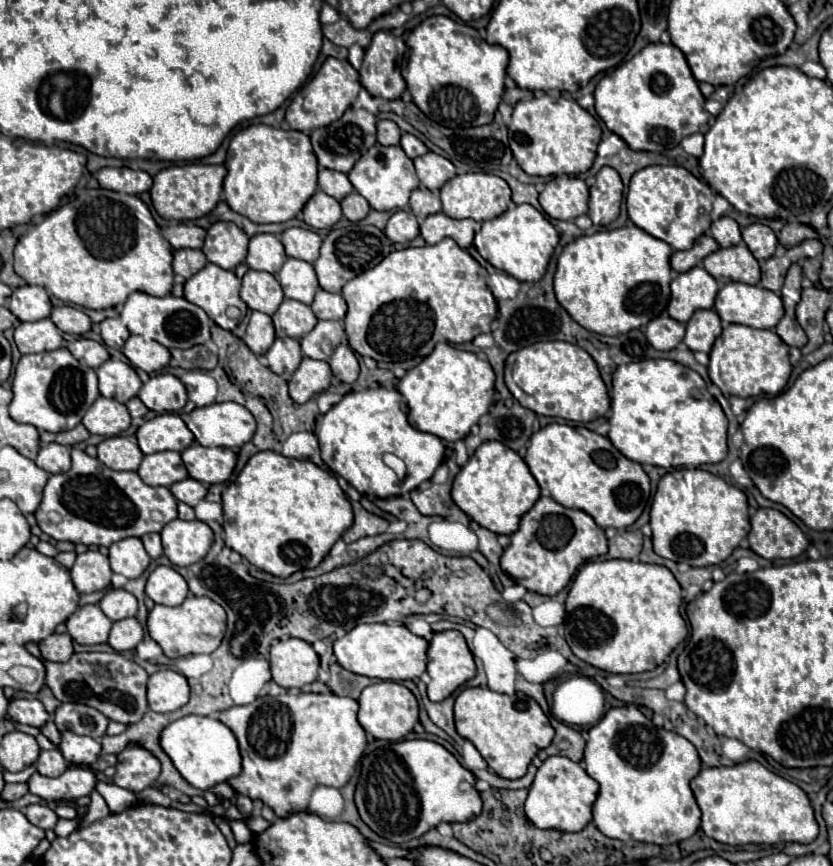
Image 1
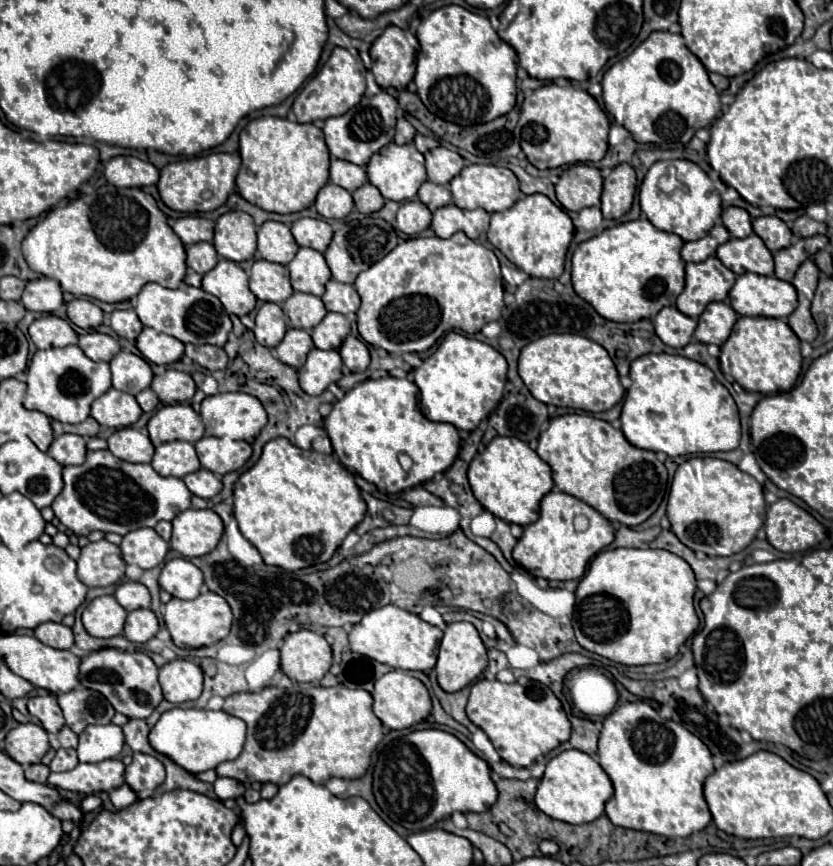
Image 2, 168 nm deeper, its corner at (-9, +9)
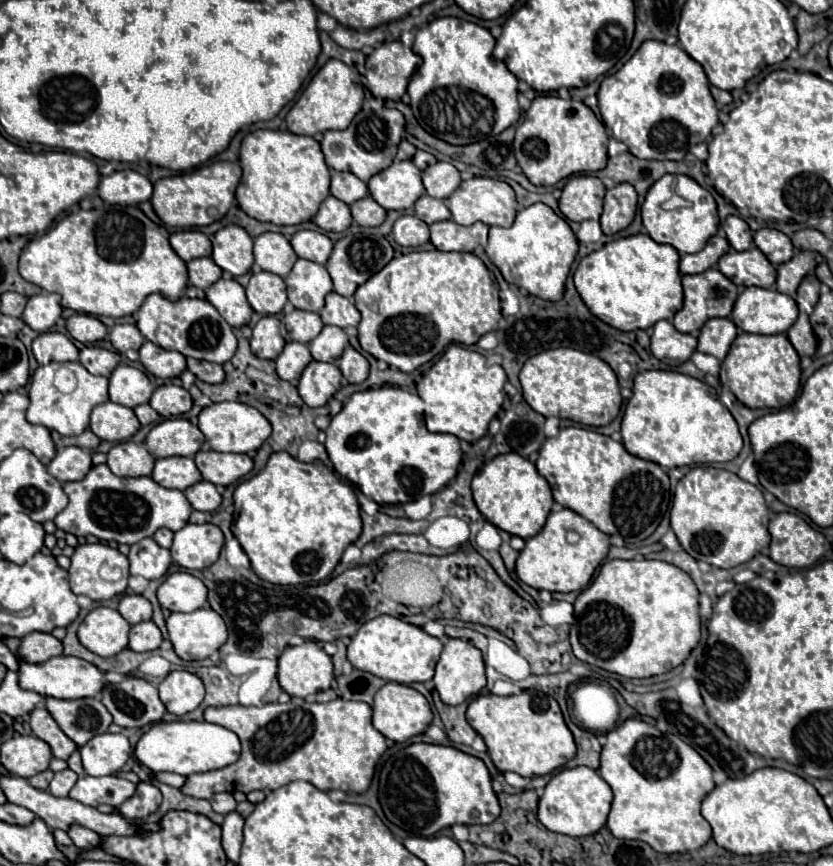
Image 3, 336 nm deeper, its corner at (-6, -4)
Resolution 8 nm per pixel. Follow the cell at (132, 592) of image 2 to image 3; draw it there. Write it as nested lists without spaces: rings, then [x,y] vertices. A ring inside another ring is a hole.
[[[124,595],[118,605],[118,613],[130,623],[136,625],[140,621],[152,619],[152,605],[142,595]]]

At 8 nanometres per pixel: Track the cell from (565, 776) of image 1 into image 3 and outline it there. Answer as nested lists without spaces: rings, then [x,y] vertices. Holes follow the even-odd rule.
[[[572,767],[558,771],[544,787],[544,795],[538,803],[538,819],[546,829],[554,833],[562,833],[568,837],[586,837],[594,835],[600,827],[606,825],[610,805],[610,785],[598,775],[598,771],[588,767]]]

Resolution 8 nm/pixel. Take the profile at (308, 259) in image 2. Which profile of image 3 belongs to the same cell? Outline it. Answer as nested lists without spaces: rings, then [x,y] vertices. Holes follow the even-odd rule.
[[[298,259],[288,277],[284,277],[288,287],[288,299],[296,309],[320,311],[324,307],[326,293],[332,291],[332,279],[324,265],[314,261]]]

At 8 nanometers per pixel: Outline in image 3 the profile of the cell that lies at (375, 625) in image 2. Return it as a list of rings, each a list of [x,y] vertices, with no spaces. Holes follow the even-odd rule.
[[[380,615],[372,621],[366,621],[348,645],[348,661],[356,669],[368,671],[386,681],[396,681],[406,685],[414,681],[420,681],[420,683],[430,681],[434,677],[434,667],[440,653],[442,653],[440,639],[428,635],[422,627],[410,625],[390,615]]]

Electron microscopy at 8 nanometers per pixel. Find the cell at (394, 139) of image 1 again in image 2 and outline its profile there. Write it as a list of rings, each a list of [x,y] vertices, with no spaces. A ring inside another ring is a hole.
[[[399,118],[397,120],[397,128],[395,128],[395,144],[411,144],[413,138],[415,138],[415,128],[405,120],[405,118]]]

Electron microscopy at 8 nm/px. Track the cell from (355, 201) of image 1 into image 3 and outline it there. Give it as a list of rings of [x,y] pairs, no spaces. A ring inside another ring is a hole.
[[[370,195],[352,203],[350,209],[352,209],[354,221],[362,227],[376,227],[376,225],[382,225],[386,219],[386,209],[380,207]]]

